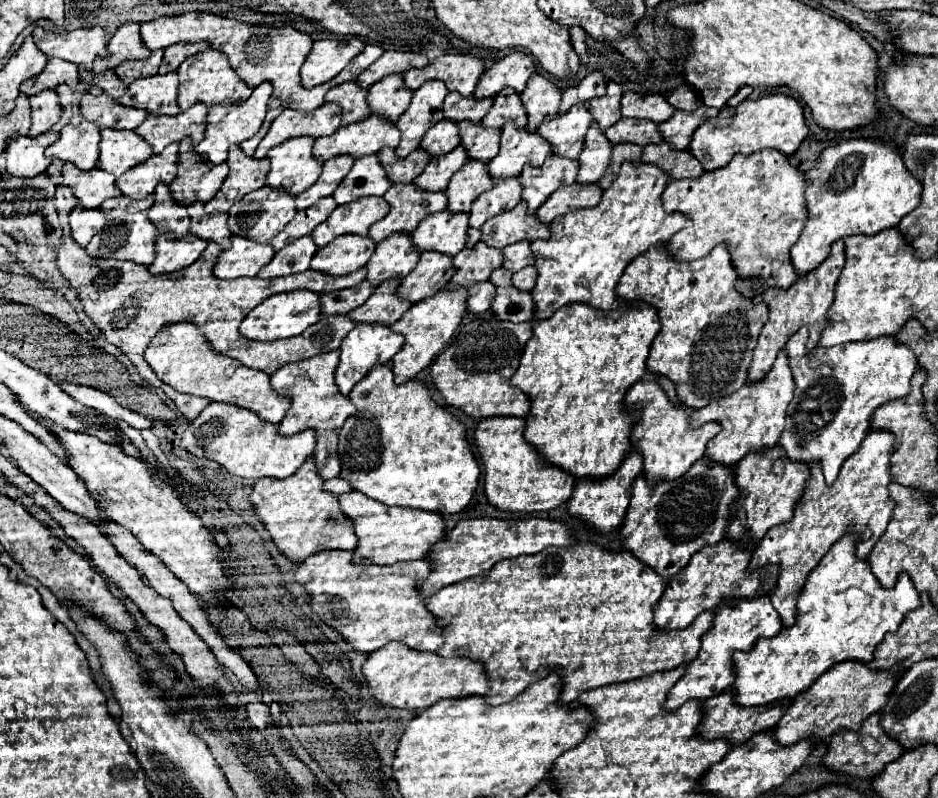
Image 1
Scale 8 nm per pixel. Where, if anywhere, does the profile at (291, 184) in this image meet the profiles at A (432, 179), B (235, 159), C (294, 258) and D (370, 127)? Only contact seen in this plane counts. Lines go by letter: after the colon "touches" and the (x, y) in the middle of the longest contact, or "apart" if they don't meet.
A: apart
B: touches (267, 171)
C: apart
D: touches (314, 156)

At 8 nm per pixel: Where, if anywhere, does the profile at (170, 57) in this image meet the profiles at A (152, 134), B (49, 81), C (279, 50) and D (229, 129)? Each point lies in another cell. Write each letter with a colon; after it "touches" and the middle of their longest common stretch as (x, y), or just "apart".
A: apart
B: apart
C: touches (188, 42)
D: apart

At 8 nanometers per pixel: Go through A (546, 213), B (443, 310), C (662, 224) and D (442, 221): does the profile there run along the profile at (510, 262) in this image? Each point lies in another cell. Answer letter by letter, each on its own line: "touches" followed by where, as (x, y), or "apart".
A: apart
B: apart
C: touches (532, 253)
D: apart

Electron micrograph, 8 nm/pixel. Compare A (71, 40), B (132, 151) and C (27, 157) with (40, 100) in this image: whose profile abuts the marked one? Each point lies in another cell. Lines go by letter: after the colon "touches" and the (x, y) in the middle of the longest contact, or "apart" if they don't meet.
A: apart
B: apart
C: touches (38, 135)

